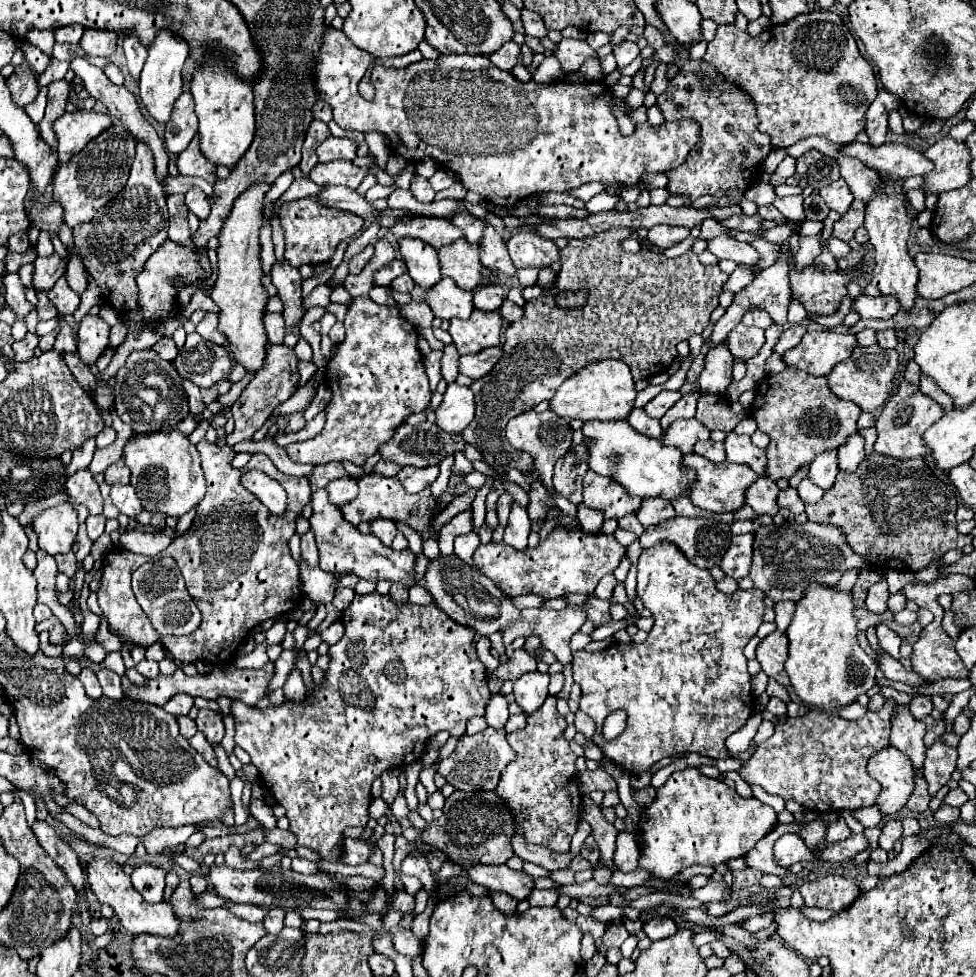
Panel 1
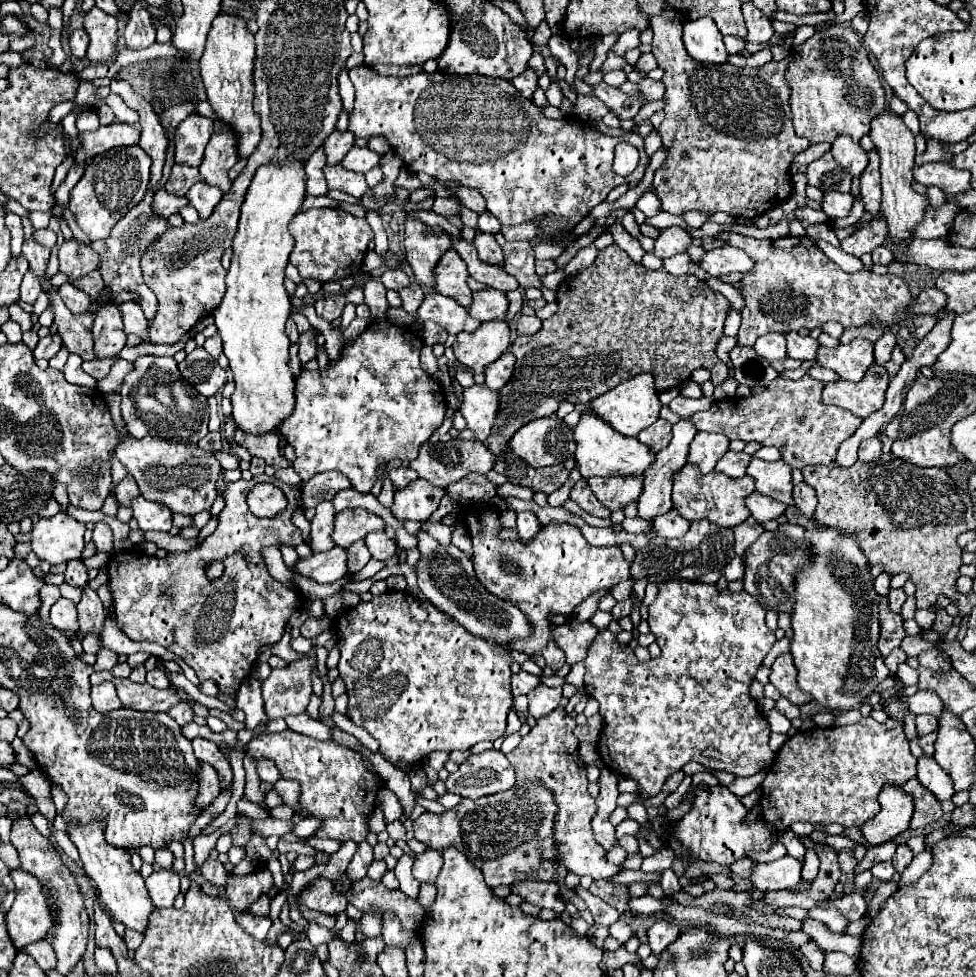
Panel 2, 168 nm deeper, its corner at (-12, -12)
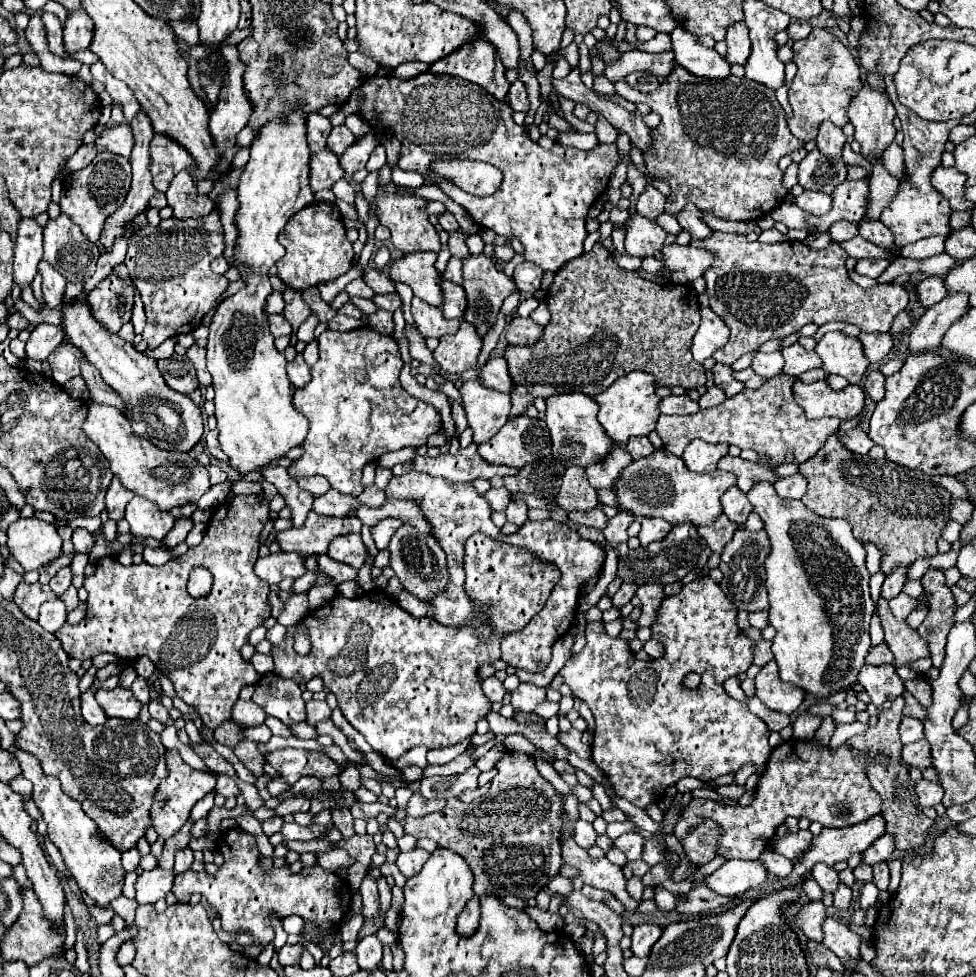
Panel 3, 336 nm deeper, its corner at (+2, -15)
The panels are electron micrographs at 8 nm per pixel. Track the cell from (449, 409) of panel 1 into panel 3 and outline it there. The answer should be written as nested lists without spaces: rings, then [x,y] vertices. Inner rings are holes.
[[[477,378],[463,382],[461,396],[475,444],[491,440],[507,424],[511,412],[509,394],[491,390]]]

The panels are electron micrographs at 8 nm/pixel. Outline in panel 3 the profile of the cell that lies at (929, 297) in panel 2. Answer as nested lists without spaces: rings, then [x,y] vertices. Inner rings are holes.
[[[929,276],[925,280],[921,280],[917,284],[917,292],[919,292],[919,300],[925,308],[931,308],[933,304],[937,304],[945,294],[945,276]]]

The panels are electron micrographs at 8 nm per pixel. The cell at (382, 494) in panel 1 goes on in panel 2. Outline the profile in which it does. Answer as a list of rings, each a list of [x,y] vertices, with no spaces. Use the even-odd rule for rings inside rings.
[[[347,509],[335,515],[333,541],[335,545],[349,547],[355,541],[363,539],[367,533],[383,531],[383,529],[385,529],[385,521],[379,515],[367,513],[365,509]]]

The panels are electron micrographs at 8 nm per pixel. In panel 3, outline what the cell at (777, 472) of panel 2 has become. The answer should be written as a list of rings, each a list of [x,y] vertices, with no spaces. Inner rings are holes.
[[[757,482],[747,498],[753,510],[761,516],[771,544],[771,552],[765,560],[765,588],[769,594],[769,624],[777,630],[771,650],[781,680],[813,694],[817,700],[847,690],[857,682],[857,672],[865,664],[871,646],[869,624],[875,612],[875,604],[869,596],[871,574],[865,568],[863,544],[853,536],[847,520],[821,518],[815,512],[809,512],[801,500],[785,500],[777,496],[769,482]]]

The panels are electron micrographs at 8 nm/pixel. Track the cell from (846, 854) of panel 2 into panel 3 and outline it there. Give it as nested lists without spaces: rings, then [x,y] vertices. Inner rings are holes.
[[[817,864],[817,866],[813,868],[813,878],[815,878],[817,884],[819,884],[823,890],[827,890],[827,892],[835,892],[837,886],[839,886],[839,876],[837,876],[837,872],[835,872],[833,868],[825,866],[825,864]]]

